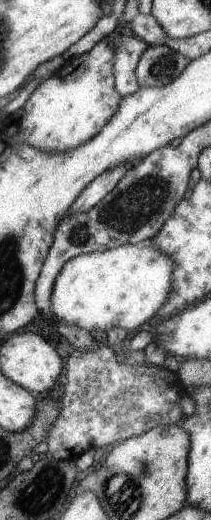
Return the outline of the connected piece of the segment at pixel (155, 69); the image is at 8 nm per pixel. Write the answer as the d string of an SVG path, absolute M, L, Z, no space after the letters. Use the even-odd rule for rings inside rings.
M149 46L136 67L139 84L159 88L170 84L189 65L190 60L169 46Z

